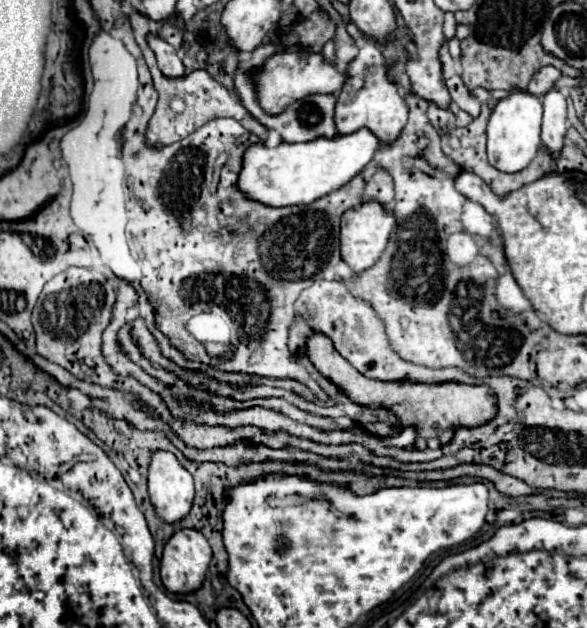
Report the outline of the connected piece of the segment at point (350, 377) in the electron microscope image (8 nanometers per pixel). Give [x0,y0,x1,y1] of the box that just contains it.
[308,334,498,438]

